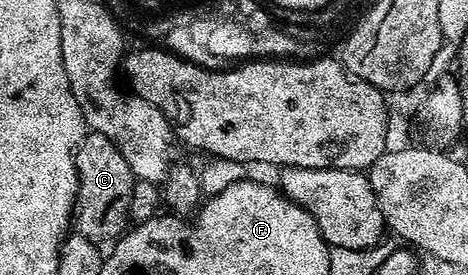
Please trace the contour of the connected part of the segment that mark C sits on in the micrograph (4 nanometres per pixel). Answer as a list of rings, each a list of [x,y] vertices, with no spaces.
[[[89,132],[74,155],[77,169],[77,193],[71,214],[73,230],[97,245],[112,243],[125,232],[128,225],[127,200],[136,178],[112,141],[104,135]]]

